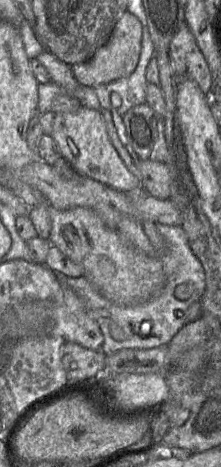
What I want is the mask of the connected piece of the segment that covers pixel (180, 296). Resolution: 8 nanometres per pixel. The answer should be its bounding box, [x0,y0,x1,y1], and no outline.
[54,216,205,355]

